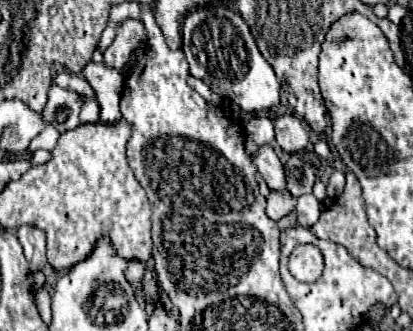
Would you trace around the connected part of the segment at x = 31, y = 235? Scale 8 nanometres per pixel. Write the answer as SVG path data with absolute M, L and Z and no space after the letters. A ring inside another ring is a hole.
M20 226L18 240L24 248L30 270L32 272L42 270L48 264L48 260L46 260L46 234L42 230L38 230L36 226Z

